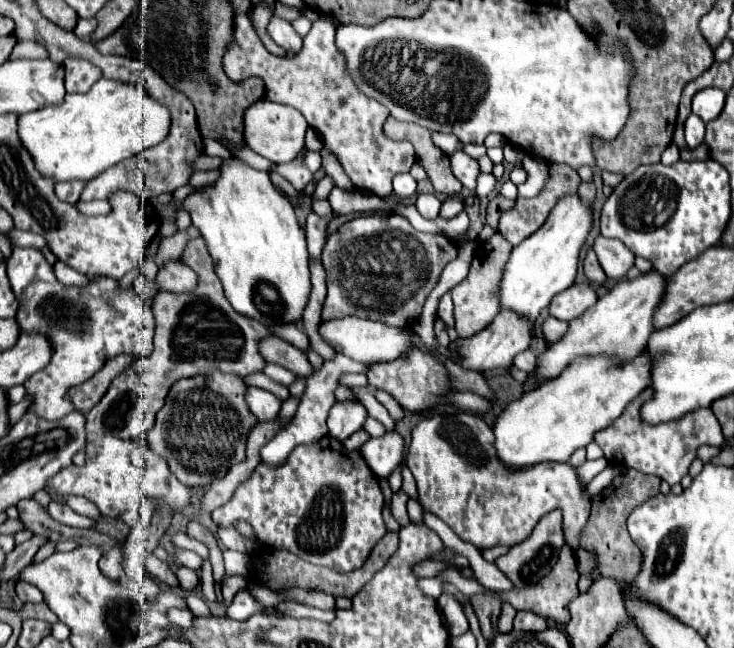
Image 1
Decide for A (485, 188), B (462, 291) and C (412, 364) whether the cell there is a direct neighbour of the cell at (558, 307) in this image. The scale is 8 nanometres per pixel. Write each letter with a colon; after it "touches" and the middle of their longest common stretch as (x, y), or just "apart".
A: apart
B: apart
C: apart

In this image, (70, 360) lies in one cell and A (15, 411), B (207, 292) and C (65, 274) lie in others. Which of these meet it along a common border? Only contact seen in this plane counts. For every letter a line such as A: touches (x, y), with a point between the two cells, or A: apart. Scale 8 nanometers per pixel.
A: touches (28, 403)
B: touches (154, 332)
C: touches (67, 284)

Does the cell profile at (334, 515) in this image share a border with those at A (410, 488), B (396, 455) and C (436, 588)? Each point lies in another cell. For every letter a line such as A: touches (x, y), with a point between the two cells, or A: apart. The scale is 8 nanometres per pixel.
A: apart
B: touches (368, 465)
C: apart

